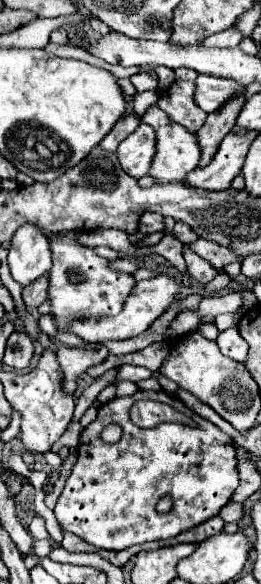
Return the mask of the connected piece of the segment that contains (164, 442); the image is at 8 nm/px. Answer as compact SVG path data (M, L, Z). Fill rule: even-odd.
M136 391L130 397L114 397L112 401L104 403L98 409L96 421L92 421L80 435L78 445L78 461L72 467L72 473L66 481L64 491L58 497L58 503L54 507L54 515L62 529L78 535L80 539L110 551L120 551L138 543L146 541L158 541L178 535L180 531L192 529L206 519L218 515L218 511L230 501L234 489L238 487L238 459L236 459L236 447L234 441L222 433L214 423L198 417L194 411L190 411L178 397L172 397L166 391ZM140 399L152 399L166 403L174 407L176 411L188 415L194 419L194 427L182 425L182 423L162 423L154 429L140 429L130 421L130 407ZM106 425L120 425L122 427L122 439L114 445L108 445L100 439L100 431ZM162 495L172 495L174 509L168 515L160 515L156 511L156 503Z

